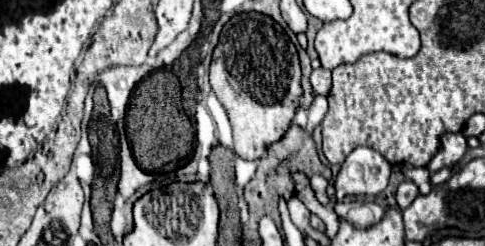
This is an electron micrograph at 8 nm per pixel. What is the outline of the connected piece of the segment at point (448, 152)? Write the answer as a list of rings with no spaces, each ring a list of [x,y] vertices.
[[[449,133],[441,137],[441,151],[437,151],[437,155],[431,159],[431,163],[427,165],[429,171],[439,171],[443,167],[451,167],[455,165],[467,151],[467,141],[463,137],[463,133]]]

